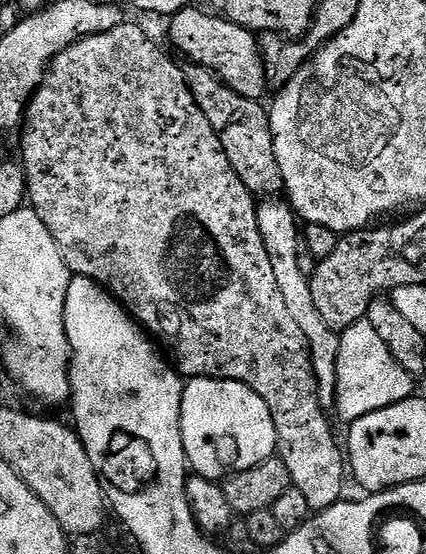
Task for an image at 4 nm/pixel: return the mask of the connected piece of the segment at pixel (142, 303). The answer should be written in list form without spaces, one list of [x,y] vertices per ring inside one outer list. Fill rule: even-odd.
[[[120,23],[113,27],[113,31],[82,37],[77,43],[57,54],[51,62],[38,91],[31,96],[31,102],[27,105],[21,126],[22,133],[21,164],[27,175],[29,205],[35,210],[41,223],[49,227],[49,235],[53,235],[68,271],[77,277],[93,279],[107,290],[152,338],[160,342],[163,340],[174,368],[184,378],[215,377],[219,381],[236,381],[257,391],[257,395],[265,399],[269,415],[273,415],[277,431],[277,456],[285,463],[294,489],[305,495],[313,511],[328,509],[344,500],[345,453],[340,442],[339,445],[335,442],[335,433],[327,422],[328,412],[319,402],[311,350],[307,347],[305,335],[301,335],[301,327],[297,327],[297,323],[290,317],[285,307],[285,298],[281,296],[281,287],[277,287],[277,278],[273,276],[273,263],[269,263],[269,251],[265,251],[265,243],[257,227],[256,198],[245,187],[245,183],[237,179],[237,171],[233,171],[233,163],[229,163],[229,155],[225,155],[225,147],[221,147],[217,131],[213,131],[209,119],[205,119],[201,107],[197,107],[193,99],[191,88],[187,86],[187,80],[183,77],[183,69],[175,66],[147,38],[146,31],[138,29],[135,25]]]

